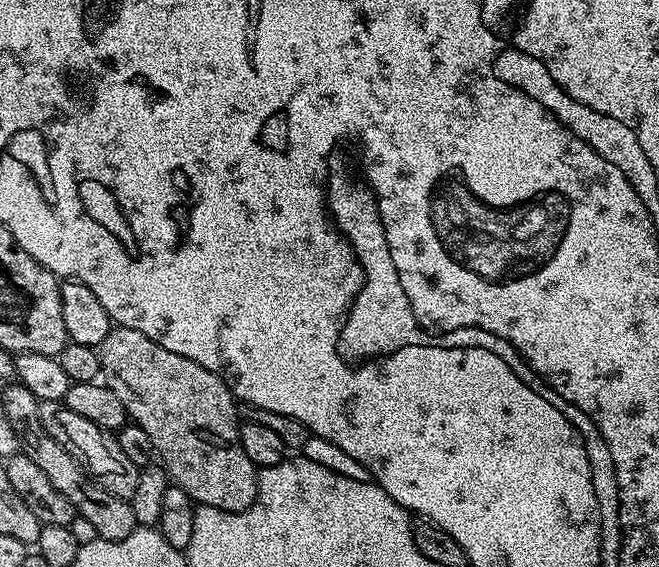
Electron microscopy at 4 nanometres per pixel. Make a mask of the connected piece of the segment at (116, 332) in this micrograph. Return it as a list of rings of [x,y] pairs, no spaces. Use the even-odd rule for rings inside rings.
[[[119,326],[113,327],[112,331],[106,334],[106,338],[98,346],[98,351],[100,353],[100,371],[103,383],[107,384],[110,390],[114,390],[114,394],[118,394],[118,399],[121,400],[122,406],[135,424],[142,426],[142,430],[146,430],[146,434],[150,434],[150,442],[155,455],[159,459],[160,456],[164,459],[162,467],[174,481],[175,487],[186,490],[186,494],[190,494],[190,498],[197,505],[205,504],[211,508],[226,510],[227,512],[241,512],[249,508],[256,500],[258,469],[255,464],[250,462],[250,458],[246,458],[246,450],[242,450],[238,401],[232,395],[232,391],[228,389],[227,384],[220,377],[215,376],[213,372],[206,370],[206,366],[198,366],[198,362],[194,362],[190,358],[182,358],[182,354],[174,354],[174,350],[166,350],[166,346],[158,346],[158,342],[150,342],[150,338],[146,338],[146,334],[138,334],[138,330],[130,330],[129,328],[121,328]]]

